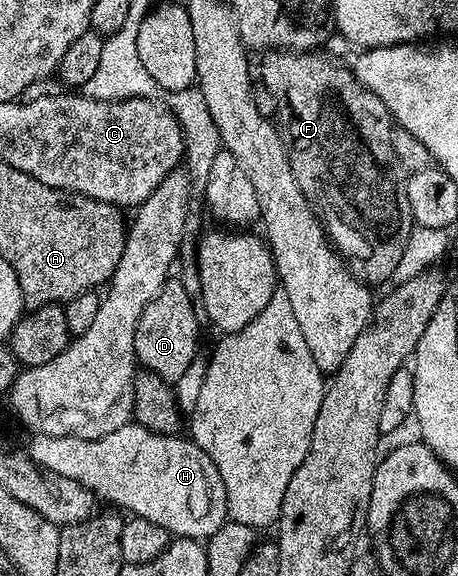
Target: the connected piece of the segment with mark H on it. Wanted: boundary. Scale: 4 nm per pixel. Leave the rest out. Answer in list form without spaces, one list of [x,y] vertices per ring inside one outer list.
[[[137,422],[126,423],[115,432],[92,440],[68,436],[49,438],[46,434],[34,434],[31,437],[28,457],[60,476],[68,476],[68,480],[84,484],[94,493],[95,499],[104,499],[120,506],[118,508],[123,511],[128,510],[127,513],[137,518],[151,520],[172,536],[205,540],[227,521],[227,493],[211,457],[193,439],[180,437],[178,434],[158,434]]]

